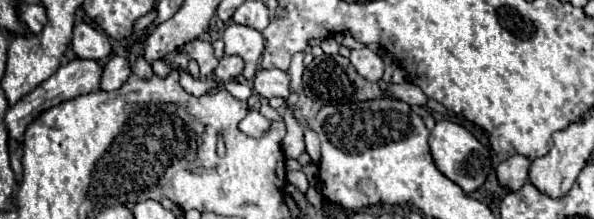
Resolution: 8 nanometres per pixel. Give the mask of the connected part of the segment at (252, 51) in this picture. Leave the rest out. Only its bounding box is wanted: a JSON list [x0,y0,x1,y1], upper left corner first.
[222,23,264,81]

